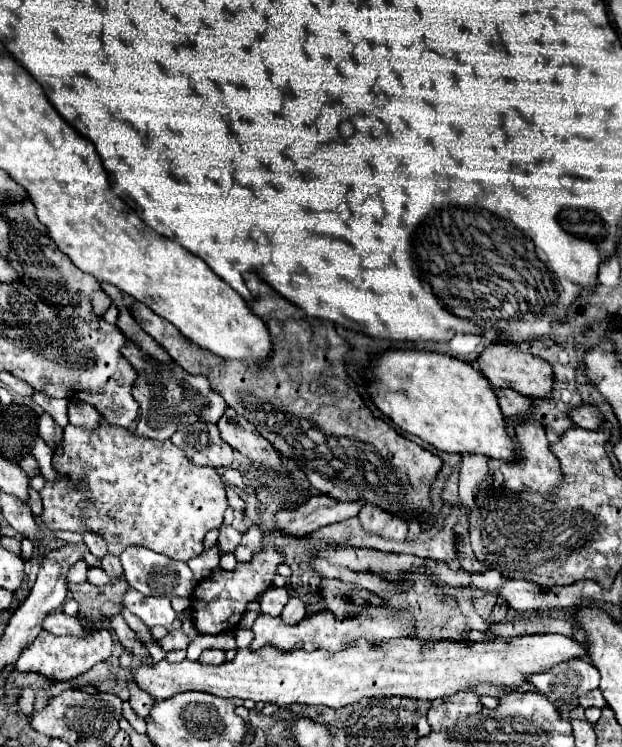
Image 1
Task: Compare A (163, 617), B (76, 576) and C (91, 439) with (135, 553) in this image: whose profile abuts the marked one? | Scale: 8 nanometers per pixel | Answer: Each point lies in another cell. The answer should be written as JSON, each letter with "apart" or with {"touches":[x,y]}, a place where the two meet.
{"A":{"touches":[148,595]},"B":"apart","C":{"touches":[154,551]}}

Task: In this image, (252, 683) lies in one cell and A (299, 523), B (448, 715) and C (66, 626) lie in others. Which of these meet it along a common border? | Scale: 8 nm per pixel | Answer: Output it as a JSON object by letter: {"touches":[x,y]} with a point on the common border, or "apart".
{"A":"apart","B":{"touches":[449,695]},"C":"apart"}

